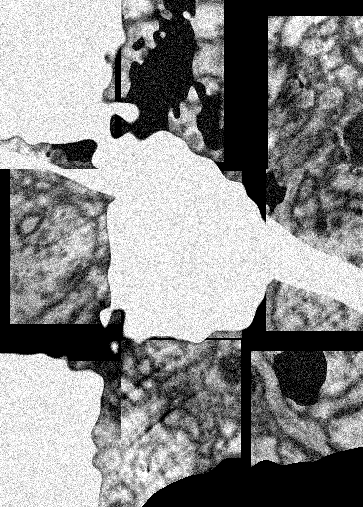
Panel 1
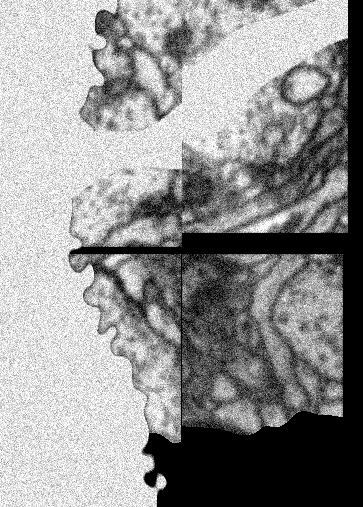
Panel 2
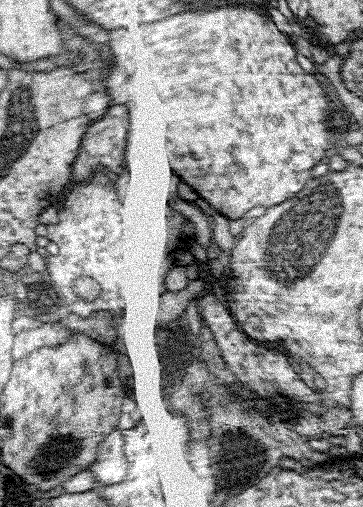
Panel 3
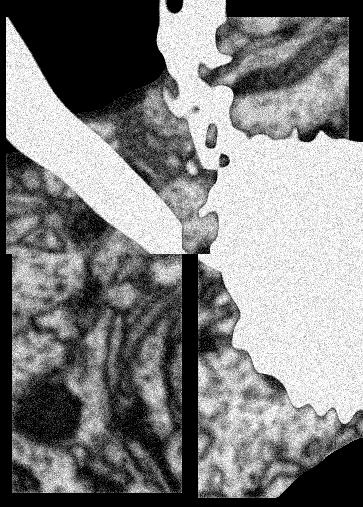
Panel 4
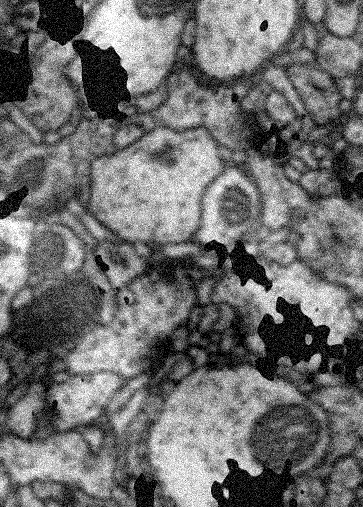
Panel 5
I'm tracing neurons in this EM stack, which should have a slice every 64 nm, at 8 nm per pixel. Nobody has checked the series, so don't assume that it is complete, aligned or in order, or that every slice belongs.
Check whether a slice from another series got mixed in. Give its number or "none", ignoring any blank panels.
5

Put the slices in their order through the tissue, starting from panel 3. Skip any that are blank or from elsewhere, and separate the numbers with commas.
3, 4, 1, 2

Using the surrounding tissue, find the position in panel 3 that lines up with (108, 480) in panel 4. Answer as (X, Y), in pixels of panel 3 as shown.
(327, 452)

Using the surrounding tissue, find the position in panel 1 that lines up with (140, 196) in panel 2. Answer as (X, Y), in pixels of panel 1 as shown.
(64, 271)

